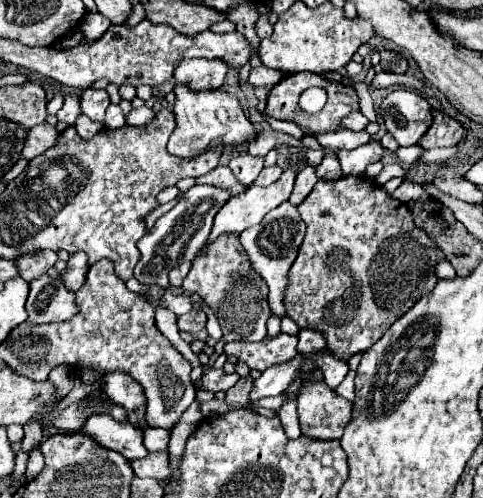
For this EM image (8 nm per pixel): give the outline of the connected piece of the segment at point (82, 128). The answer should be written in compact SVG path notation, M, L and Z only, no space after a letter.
M80 114L78 116L78 120L76 120L76 124L74 124L74 128L76 128L76 132L80 134L80 138L92 138L94 134L98 134L102 128L104 128L104 124L100 124L100 122L94 122L94 120L90 120L88 116L84 116L84 114Z

